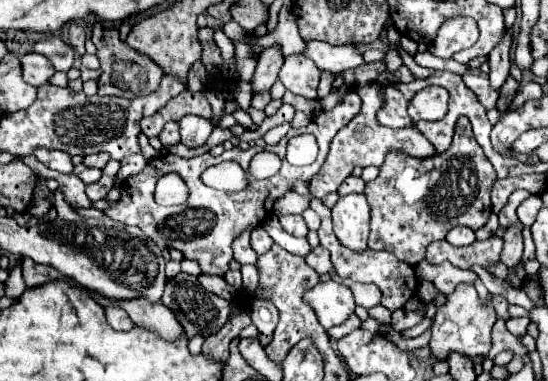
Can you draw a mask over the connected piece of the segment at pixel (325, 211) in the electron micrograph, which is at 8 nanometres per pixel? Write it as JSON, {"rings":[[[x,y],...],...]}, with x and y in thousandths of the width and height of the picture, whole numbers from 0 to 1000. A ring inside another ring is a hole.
{"rings":[[[571,522],[568,528],[568,549],[578,554],[578,564],[586,570],[582,627],[586,627],[586,643],[600,654],[608,701],[611,701],[619,727],[626,727],[626,732],[637,727],[644,738],[662,738],[662,743],[684,743],[695,759],[695,769],[699,769],[695,801],[710,806],[714,816],[732,811],[743,795],[743,785],[750,785],[757,774],[757,764],[761,764],[761,722],[757,722],[757,706],[750,696],[721,680],[721,669],[714,669],[706,659],[681,659],[673,648],[666,659],[644,659],[644,654],[630,648],[626,638],[619,638],[619,627],[608,612],[608,596],[604,596],[604,549],[593,543],[586,533],[586,522]]]}

